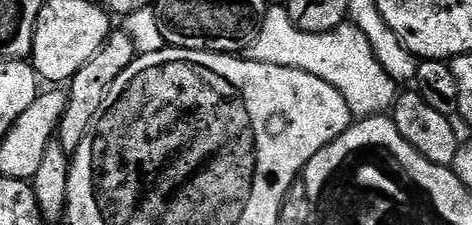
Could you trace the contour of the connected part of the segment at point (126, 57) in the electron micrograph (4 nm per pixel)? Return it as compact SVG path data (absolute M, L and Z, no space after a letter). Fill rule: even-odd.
M112 31L101 51L97 51L97 55L93 55L93 59L89 59L89 63L85 63L85 67L81 67L81 71L77 71L77 75L71 78L66 90L67 106L61 115L57 130L59 145L68 155L74 155L77 151L81 139L85 139L85 131L93 123L97 111L101 111L101 99L105 99L117 75L121 75L121 71L125 71L125 67L129 67L129 63L133 63L136 56L133 39L129 39L126 31Z

